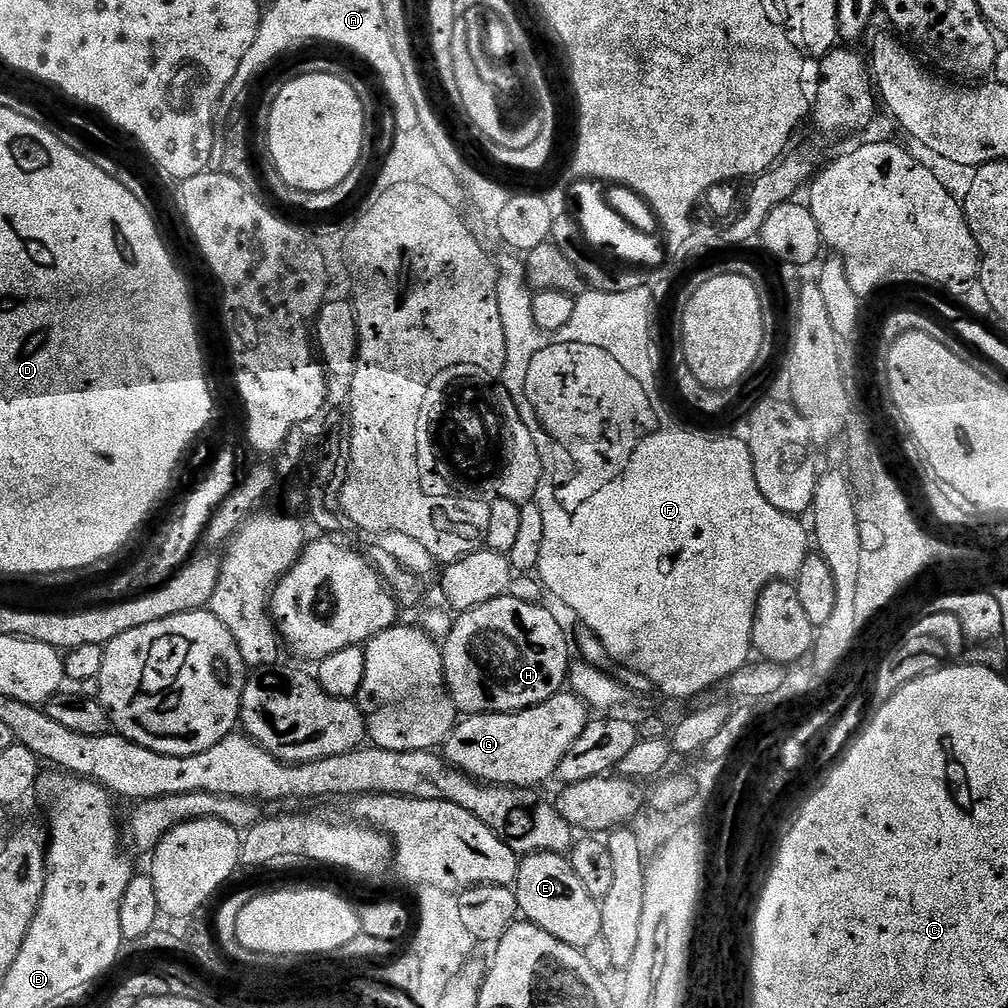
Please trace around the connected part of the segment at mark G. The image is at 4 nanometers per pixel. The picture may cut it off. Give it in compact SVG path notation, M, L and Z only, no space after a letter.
M561 690L546 702L521 712L481 712L478 716L461 719L444 741L442 756L457 772L479 780L481 784L535 789L540 786L536 784L544 784L555 777L562 758L566 758L566 750L578 742L582 730L586 730L589 722L590 712L584 701L570 690Z

